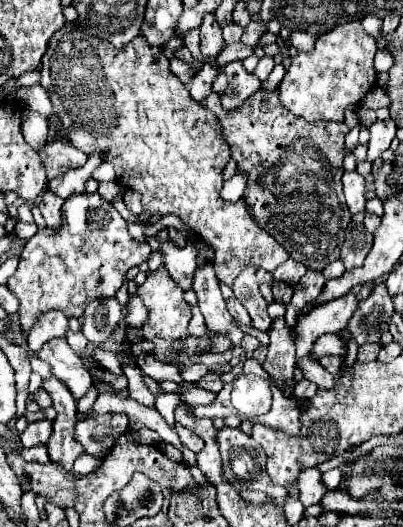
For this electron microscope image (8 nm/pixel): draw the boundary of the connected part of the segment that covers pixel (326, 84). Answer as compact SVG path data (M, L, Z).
M360 22L340 24L330 32L316 38L316 46L310 52L300 52L292 58L290 68L280 82L280 100L292 112L306 120L344 120L344 110L348 106L358 106L364 102L366 94L376 84L374 54L376 42L370 34L362 30Z

